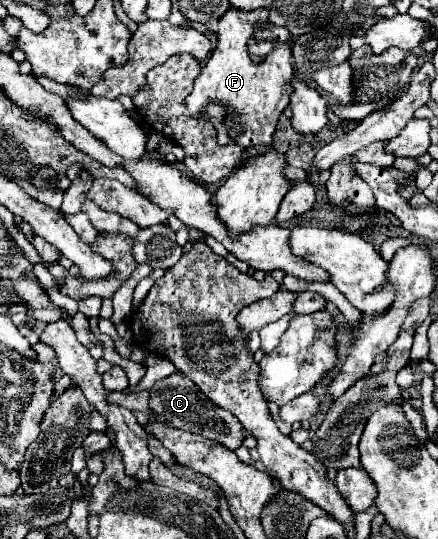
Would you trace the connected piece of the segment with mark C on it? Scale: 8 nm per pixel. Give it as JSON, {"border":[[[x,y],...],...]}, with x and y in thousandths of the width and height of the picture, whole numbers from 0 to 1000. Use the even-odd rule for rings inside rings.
{"border":[[[400,690],[400,694],[354,709],[345,727],[349,727],[349,746],[345,746],[349,764],[358,772],[368,772],[381,787],[390,787],[395,794],[450,801],[477,816],[495,816],[500,824],[509,824],[523,835],[537,835],[541,827],[555,824],[555,813],[564,809],[564,801],[555,798],[550,783],[527,764],[518,764],[518,761],[491,753],[482,742],[473,742],[473,735],[427,698],[413,698],[413,690]]]}

